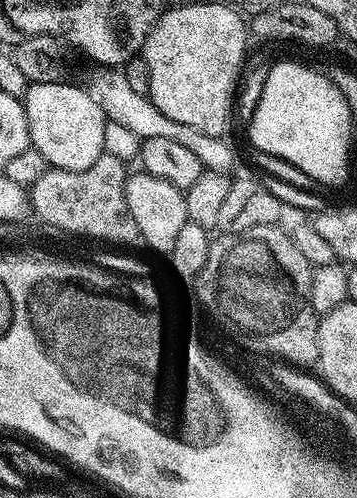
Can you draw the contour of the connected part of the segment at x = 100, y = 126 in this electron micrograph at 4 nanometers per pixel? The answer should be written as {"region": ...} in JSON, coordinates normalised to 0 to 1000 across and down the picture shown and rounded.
{"region":[[[196,163],[101,165],[70,195],[95,299],[126,313],[134,335],[227,345],[291,309],[300,227],[252,179],[196,173]]]}

